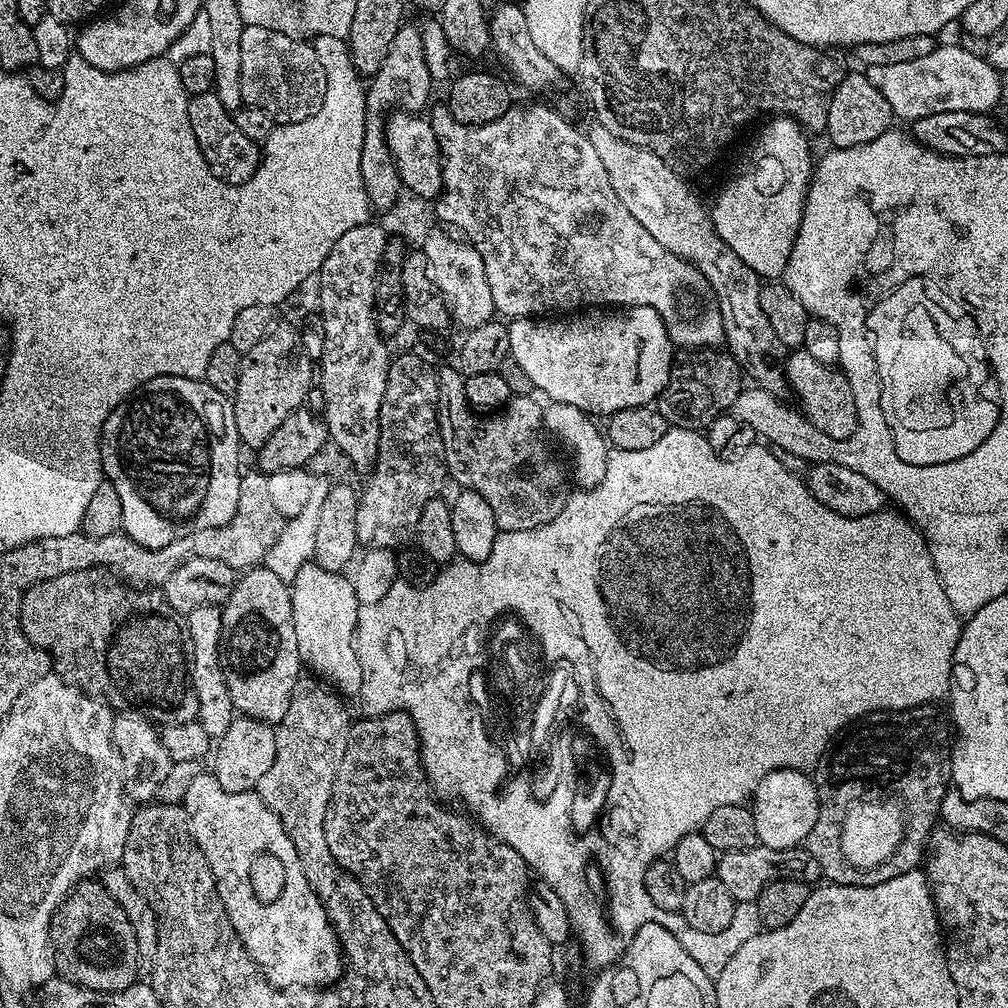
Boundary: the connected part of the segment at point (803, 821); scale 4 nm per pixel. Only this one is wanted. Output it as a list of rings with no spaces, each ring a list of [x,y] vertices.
[[[786,766],[782,770],[768,772],[758,782],[750,797],[750,807],[754,814],[754,830],[757,841],[770,850],[799,848],[814,830],[818,818],[820,799],[816,793],[816,781],[807,771],[796,766]]]

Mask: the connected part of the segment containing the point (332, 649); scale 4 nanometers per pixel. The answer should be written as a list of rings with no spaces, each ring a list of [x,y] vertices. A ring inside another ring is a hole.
[[[311,560],[300,568],[290,583],[290,590],[301,663],[319,679],[335,687],[341,695],[359,695],[362,666],[358,635],[362,605],[358,602],[351,579],[343,573],[323,570]]]

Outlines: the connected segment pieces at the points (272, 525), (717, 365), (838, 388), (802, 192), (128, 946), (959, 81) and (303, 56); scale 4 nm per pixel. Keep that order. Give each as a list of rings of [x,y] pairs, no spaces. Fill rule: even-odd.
[[[259,470],[245,471],[240,478],[238,508],[234,518],[217,528],[186,534],[183,543],[189,548],[187,551],[194,556],[208,555],[210,558],[218,558],[218,562],[226,562],[226,566],[237,570],[247,570],[259,565],[278,540],[286,521],[270,502],[270,494],[266,491],[267,481],[267,475]]]
[[[697,348],[695,350],[688,350],[683,353],[684,356],[675,361],[672,366],[672,372],[668,375],[666,386],[662,389],[659,396],[654,401],[654,406],[662,414],[662,418],[666,418],[669,425],[678,428],[695,429],[696,424],[700,426],[707,425],[708,421],[715,418],[715,416],[725,415],[731,409],[732,403],[738,398],[742,383],[740,383],[740,376],[742,377],[742,369],[740,364],[727,350],[717,350],[716,348]]]
[[[802,350],[791,353],[788,365],[782,371],[787,383],[796,391],[800,399],[799,407],[810,423],[818,426],[825,434],[833,438],[849,440],[858,426],[858,414],[854,410],[854,394],[850,390],[850,382],[846,382],[846,374],[839,367],[817,362]]]
[[[777,116],[765,124],[768,125],[761,130],[760,137],[745,154],[732,181],[717,194],[716,201],[710,204],[710,215],[716,233],[757,276],[768,282],[776,282],[783,277],[790,262],[790,250],[794,250],[794,242],[798,238],[808,184],[812,181],[814,155],[812,156],[812,148],[808,145],[809,133],[796,120],[791,120],[789,116]]]
[[[92,878],[81,880],[71,894],[56,907],[48,933],[54,949],[59,979],[69,980],[78,986],[99,992],[121,992],[137,983],[139,976],[136,975],[140,972],[142,961],[138,954],[138,942],[134,938],[134,926],[130,926],[130,918],[126,918],[122,906],[118,906],[118,902],[110,898],[103,883]]]
[[[960,44],[939,45],[932,53],[923,55],[922,58],[911,59],[910,62],[895,63],[892,66],[868,66],[866,75],[874,86],[878,86],[882,98],[890,102],[893,117],[913,122],[926,118],[930,114],[941,114],[946,111],[970,111],[976,113],[991,113],[992,107],[1000,100],[1001,73],[985,59],[978,51],[971,52]]]
[[[245,23],[242,30],[242,98],[249,108],[266,110],[270,118],[280,126],[291,126],[310,118],[326,101],[325,57],[319,56],[307,39],[295,40],[278,30],[266,26]]]

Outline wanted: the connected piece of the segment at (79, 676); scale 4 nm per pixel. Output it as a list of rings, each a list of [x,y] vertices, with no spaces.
[[[83,568],[77,572],[63,572],[58,578],[39,580],[38,583],[31,584],[28,589],[26,589],[22,602],[20,603],[20,625],[28,641],[32,643],[35,648],[40,648],[48,653],[51,671],[55,673],[55,675],[62,677],[66,683],[73,684],[75,688],[82,689],[87,696],[95,696],[96,699],[103,700],[104,703],[113,710],[142,710],[143,715],[160,726],[166,724],[185,724],[186,722],[195,720],[198,714],[198,698],[194,694],[192,682],[188,675],[190,656],[186,651],[188,630],[185,617],[170,607],[163,591],[140,591],[144,590],[137,590],[135,587],[121,582],[108,570]]]

